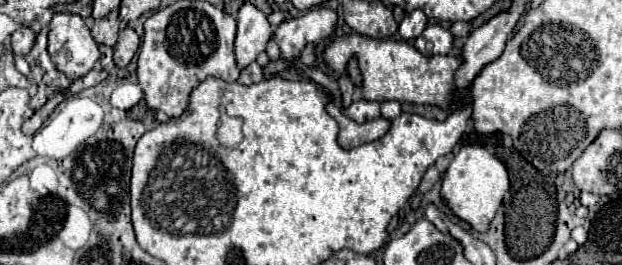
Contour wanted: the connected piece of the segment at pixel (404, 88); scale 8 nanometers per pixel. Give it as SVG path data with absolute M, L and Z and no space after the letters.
M343 34L329 40L323 50L323 60L329 70L347 76L347 66L351 60L357 60L361 72L361 94L363 100L369 102L385 102L385 100L399 100L399 102L413 102L413 104L437 104L437 106L455 106L453 96L453 72L459 66L459 56L435 56L427 58L417 52L409 42L395 42L395 40L375 40L361 34Z

